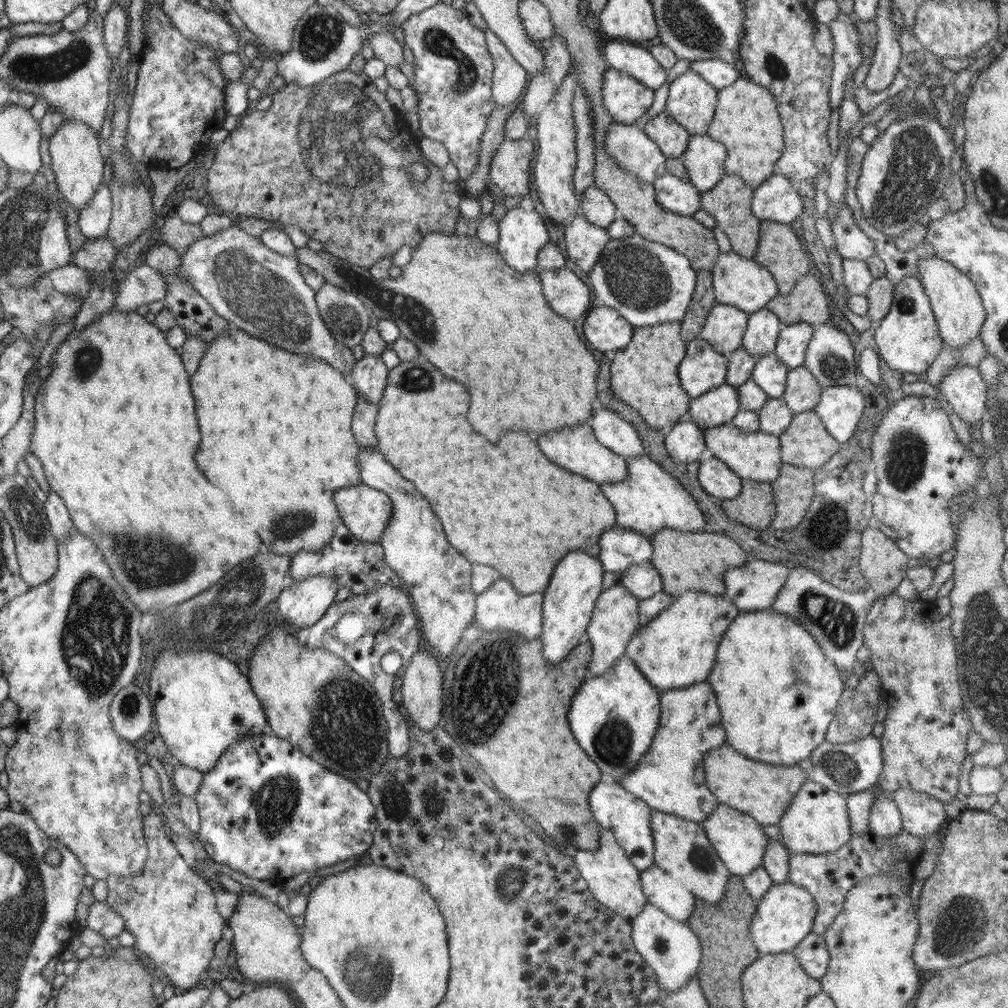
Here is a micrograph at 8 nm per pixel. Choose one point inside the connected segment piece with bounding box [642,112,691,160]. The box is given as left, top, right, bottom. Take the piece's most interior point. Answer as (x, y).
(672, 139)

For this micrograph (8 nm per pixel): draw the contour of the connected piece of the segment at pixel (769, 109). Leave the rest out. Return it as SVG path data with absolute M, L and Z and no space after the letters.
M743 75L732 86L717 91L718 105L707 135L721 142L727 148L725 172L738 175L751 189L757 189L768 177L773 176L776 162L783 154L785 147L783 127L777 112L776 102L770 92L763 86L754 84Z

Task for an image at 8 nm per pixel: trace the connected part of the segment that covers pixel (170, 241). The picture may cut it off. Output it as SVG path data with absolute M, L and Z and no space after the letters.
M170 214L166 216L159 237L164 241L164 245L172 247L178 254L183 255L190 244L204 237L204 233L201 233L200 224L190 224L176 214Z

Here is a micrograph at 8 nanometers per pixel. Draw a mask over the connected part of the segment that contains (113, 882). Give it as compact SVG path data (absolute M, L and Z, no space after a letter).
M153 809L143 817L143 833L149 852L139 875L107 877L107 903L125 920L125 929L136 940L136 949L154 960L177 991L196 988L200 974L208 970L226 919L219 913L212 885L182 859L164 832L164 822Z

